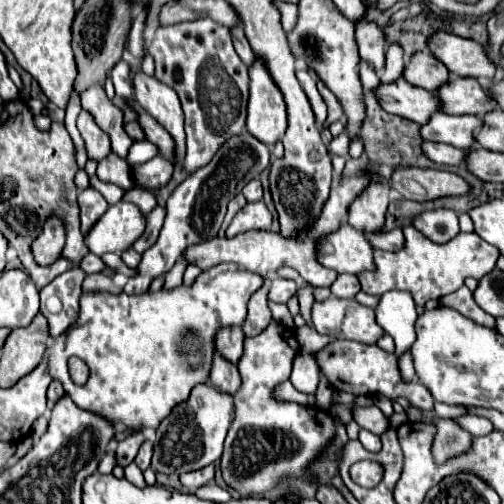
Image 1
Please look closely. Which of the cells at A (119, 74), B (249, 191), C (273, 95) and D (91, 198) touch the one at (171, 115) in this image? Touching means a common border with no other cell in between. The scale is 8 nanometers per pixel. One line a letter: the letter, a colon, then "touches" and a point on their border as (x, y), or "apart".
A: touches (132, 87)
B: apart
C: apart
D: apart

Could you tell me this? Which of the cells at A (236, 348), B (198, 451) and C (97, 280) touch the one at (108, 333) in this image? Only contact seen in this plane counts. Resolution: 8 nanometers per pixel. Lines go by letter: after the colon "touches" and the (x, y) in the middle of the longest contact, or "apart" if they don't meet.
A: touches (220, 328)
B: touches (180, 402)
C: touches (90, 292)

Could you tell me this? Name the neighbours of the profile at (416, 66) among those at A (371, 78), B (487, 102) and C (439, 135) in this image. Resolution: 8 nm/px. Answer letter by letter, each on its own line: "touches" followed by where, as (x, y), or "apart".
A: apart
B: touches (442, 84)
C: apart

